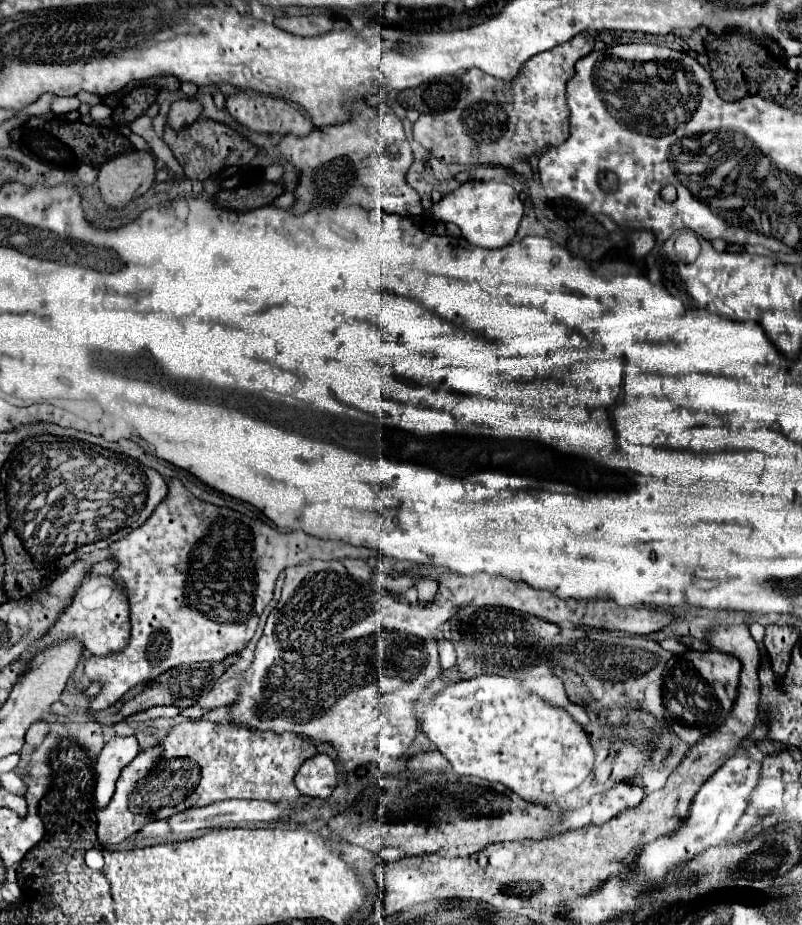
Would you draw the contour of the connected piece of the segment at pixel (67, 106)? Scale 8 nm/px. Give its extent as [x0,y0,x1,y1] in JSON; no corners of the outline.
[51,96,79,114]

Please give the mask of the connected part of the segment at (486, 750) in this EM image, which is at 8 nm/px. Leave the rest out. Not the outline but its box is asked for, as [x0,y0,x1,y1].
[421,674,593,806]

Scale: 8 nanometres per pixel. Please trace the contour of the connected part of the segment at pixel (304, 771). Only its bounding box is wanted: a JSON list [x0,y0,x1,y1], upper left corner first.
[295,754,337,798]

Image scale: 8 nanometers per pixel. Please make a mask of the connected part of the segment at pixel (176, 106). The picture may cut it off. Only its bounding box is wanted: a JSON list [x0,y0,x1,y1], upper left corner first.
[169,98,203,130]

